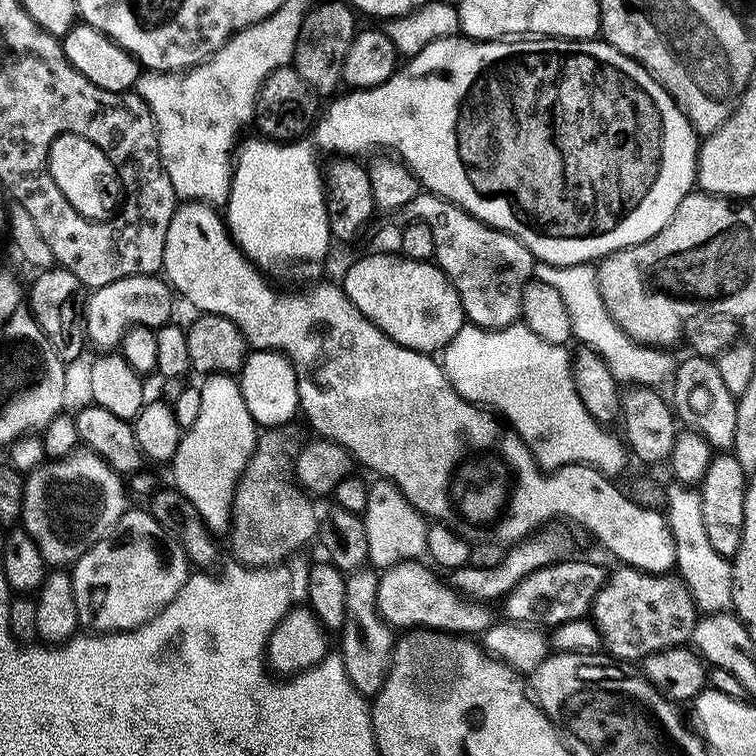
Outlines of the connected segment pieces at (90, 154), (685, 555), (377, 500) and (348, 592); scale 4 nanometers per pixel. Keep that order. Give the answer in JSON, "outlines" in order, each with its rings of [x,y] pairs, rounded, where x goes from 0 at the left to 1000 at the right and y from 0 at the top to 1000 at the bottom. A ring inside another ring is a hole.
{"outlines":[[[[91,175],[71,183],[63,205],[63,224],[66,235],[71,235],[71,246],[82,251],[87,267],[93,267],[103,283],[115,291],[140,291],[153,284],[161,269],[159,237],[151,214],[146,214],[146,209],[140,209],[140,204],[130,198],[124,188]]],[[[888,636],[882,643],[881,687],[889,724],[894,733],[894,754],[909,774],[925,808],[934,812],[962,808],[968,800],[971,766],[967,742],[951,734],[934,708],[929,684],[927,656],[922,647],[901,638]]],[[[500,632],[488,642],[484,675],[479,687],[487,712],[487,739],[493,750],[507,754],[516,747],[554,739],[562,734],[565,687],[546,671],[519,636]]],[[[475,754],[459,758],[456,770],[456,820],[448,833],[447,866],[458,881],[458,892],[478,921],[495,923],[505,913],[513,896],[513,880],[519,876],[521,832],[505,819],[497,800],[501,761],[496,755]]]]}

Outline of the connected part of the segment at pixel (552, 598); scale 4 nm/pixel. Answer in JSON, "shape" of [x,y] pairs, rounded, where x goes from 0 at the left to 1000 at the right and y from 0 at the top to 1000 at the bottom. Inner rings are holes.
{"shape":[[[742,738],[721,751],[706,754],[665,790],[665,812],[673,821],[700,828],[737,828],[755,820],[774,819],[783,808],[783,794],[802,766],[800,753],[778,741]]]}

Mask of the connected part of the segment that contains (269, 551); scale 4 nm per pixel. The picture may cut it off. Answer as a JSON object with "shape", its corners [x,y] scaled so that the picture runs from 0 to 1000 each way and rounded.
{"shape":[[[366,563],[345,570],[331,611],[312,640],[312,657],[307,661],[304,689],[307,730],[316,745],[325,746],[329,751],[369,747],[374,735],[384,734],[390,725],[399,724],[411,709],[414,713],[419,708],[418,672],[413,668],[417,665],[398,649],[389,634],[389,610],[398,587],[399,581],[397,582],[396,574],[386,563]]]}

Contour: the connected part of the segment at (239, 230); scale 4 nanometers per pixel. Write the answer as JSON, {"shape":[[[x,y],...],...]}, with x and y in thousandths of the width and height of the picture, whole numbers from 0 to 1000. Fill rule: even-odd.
{"shape":[[[337,183],[339,185],[328,185],[324,184],[321,189],[316,192],[315,200],[311,202],[310,206],[310,221],[307,224],[307,245],[304,246],[304,257],[302,258],[300,266],[299,266],[299,276],[302,275],[302,280],[299,279],[299,295],[302,299],[302,311],[307,313],[307,319],[313,323],[317,328],[317,332],[321,333],[325,343],[332,344],[335,349],[339,351],[340,354],[344,356],[345,360],[353,362],[356,366],[364,368],[364,365],[377,365],[378,369],[386,370],[407,370],[411,372],[414,368],[411,365],[418,365],[423,360],[423,349],[418,344],[423,344],[427,341],[429,337],[434,333],[434,323],[437,324],[437,319],[439,317],[439,306],[434,302],[434,284],[431,283],[431,272],[434,269],[429,266],[429,235],[426,231],[426,217],[422,217],[421,213],[418,213],[418,201],[415,197],[411,196],[410,192],[406,189],[409,188],[406,184],[398,183],[396,185],[388,185],[385,188],[372,188],[369,185],[356,185],[353,183]]]}

